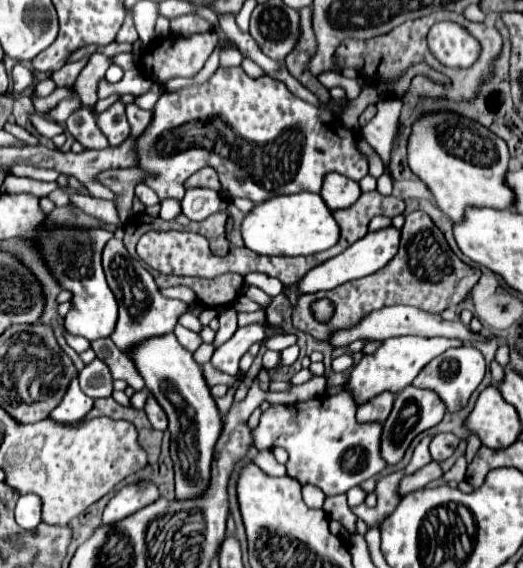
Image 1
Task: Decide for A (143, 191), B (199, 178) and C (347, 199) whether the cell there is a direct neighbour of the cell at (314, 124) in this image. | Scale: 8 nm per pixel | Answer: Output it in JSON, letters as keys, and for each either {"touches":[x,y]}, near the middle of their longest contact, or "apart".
{"A":{"touches":[153,189]},"B":{"touches":[201,169]},"C":{"touches":[339,173]}}

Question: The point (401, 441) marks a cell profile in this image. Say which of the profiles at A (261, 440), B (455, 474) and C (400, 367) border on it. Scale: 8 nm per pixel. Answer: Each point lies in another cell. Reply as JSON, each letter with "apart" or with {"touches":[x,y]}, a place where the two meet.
{"A":{"touches":[379,446]},"B":"apart","C":{"touches":[403,389]}}

